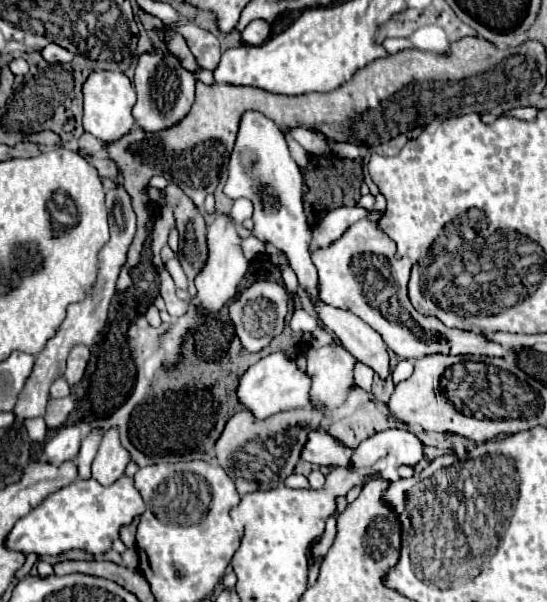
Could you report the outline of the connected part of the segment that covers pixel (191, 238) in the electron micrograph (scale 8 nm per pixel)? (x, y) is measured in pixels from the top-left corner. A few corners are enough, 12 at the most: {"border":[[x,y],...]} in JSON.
{"border":[[176,186],[146,188],[154,202],[166,200],[180,234],[180,264],[190,280],[208,248],[204,216]]}

